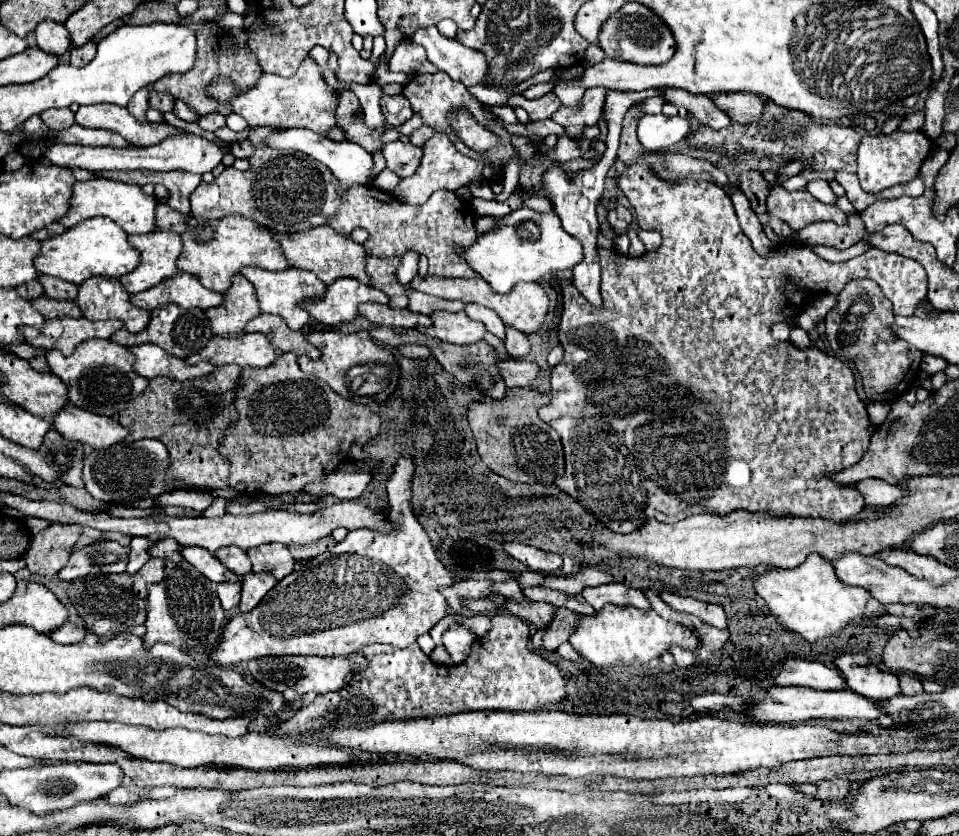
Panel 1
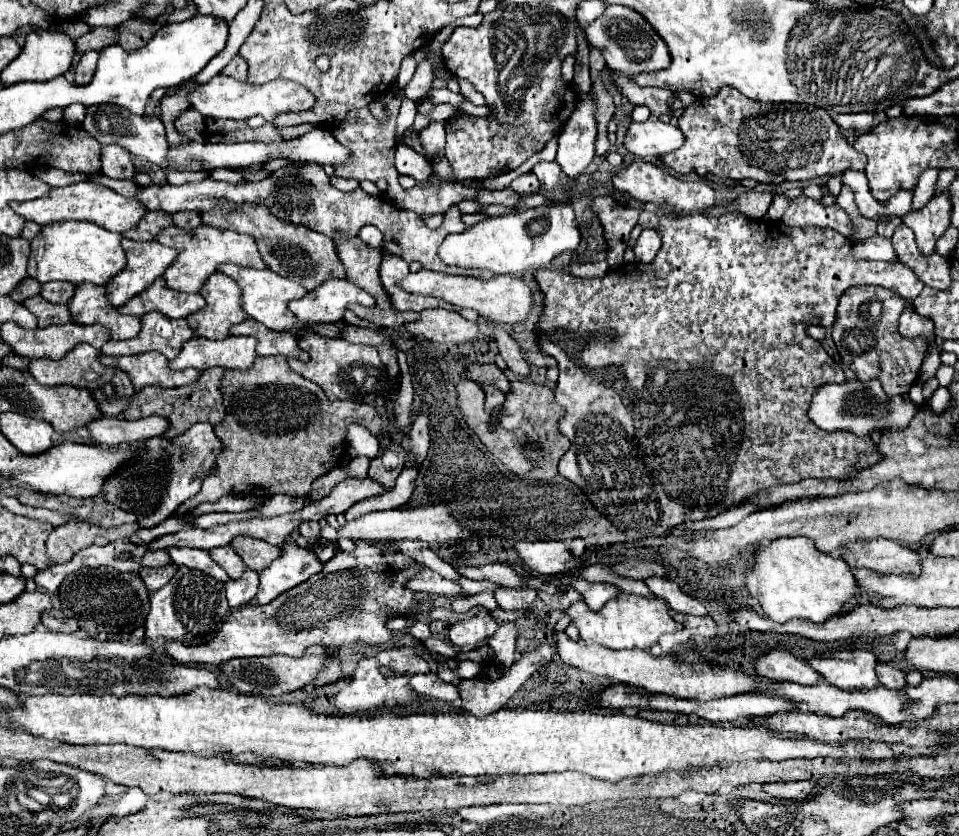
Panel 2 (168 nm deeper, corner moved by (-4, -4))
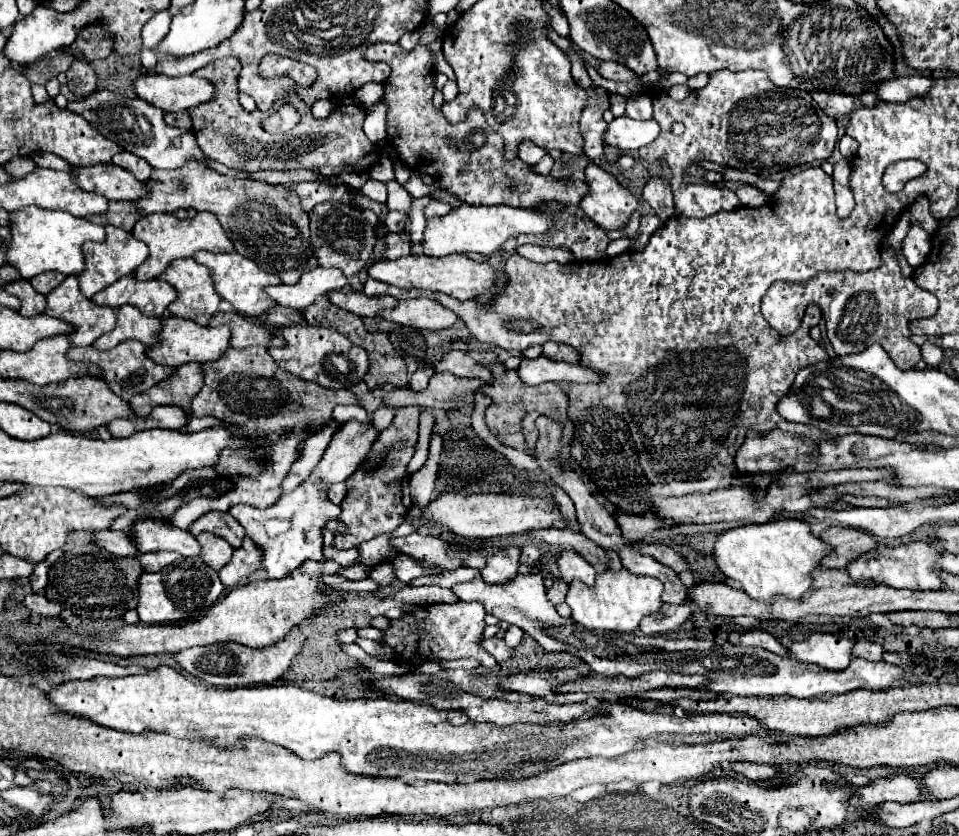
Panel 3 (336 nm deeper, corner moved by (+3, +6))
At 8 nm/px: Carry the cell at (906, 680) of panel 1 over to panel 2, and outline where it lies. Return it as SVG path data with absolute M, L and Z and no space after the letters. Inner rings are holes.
M880 664L878 668L880 668L880 670L878 670L878 676L880 676L880 680L882 680L882 684L884 684L886 688L902 690L902 688L908 686L906 674L904 674L902 670L896 670L896 668L888 666L888 664Z

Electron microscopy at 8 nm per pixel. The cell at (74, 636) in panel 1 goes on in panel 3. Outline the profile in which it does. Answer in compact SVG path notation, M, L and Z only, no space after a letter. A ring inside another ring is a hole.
M27 594L23 604L31 610L31 612L37 612L41 616L59 616L61 608L53 602L49 602L43 594Z

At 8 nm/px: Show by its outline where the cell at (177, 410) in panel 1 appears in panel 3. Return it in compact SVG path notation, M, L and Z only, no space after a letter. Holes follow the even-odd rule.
M189 362L175 368L175 374L171 374L171 378L165 378L163 382L155 384L151 390L135 394L129 400L129 404L137 416L147 416L155 406L161 404L181 406L185 412L189 412L191 398L201 390L201 386L203 386L201 364Z

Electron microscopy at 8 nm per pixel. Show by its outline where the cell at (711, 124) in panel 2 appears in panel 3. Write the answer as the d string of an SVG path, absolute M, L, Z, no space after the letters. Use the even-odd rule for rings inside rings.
M719 70L711 74L711 80L705 88L689 92L689 96L683 102L675 102L671 96L661 96L657 88L653 92L653 110L655 120L661 126L661 134L655 142L649 146L639 148L639 158L647 162L667 162L667 166L673 170L675 176L681 176L681 172L693 164L693 160L703 158L721 166L731 166L737 170L747 170L757 176L773 176L781 172L787 166L799 166L809 164L815 160L827 160L837 144L837 124L835 118L827 116L805 90L783 90L775 86L763 70L743 70L743 72L729 72ZM671 122L683 122L685 134L673 136L671 134Z

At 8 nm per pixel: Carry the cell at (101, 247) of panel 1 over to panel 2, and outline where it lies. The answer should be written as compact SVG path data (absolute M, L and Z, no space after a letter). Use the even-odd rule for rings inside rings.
M58 222L44 226L42 232L32 240L32 252L28 260L28 274L36 280L50 282L50 280L66 280L72 282L74 286L90 282L90 284L106 284L110 278L114 278L124 266L126 266L126 254L122 250L122 236L112 234L110 230L90 224L90 222Z

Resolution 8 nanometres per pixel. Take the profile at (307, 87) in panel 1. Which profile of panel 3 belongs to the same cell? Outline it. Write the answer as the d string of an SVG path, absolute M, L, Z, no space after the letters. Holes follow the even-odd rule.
M141 74L133 80L133 90L139 98L157 106L163 112L181 112L191 106L213 100L215 86L207 80L189 76L169 78L163 74Z

